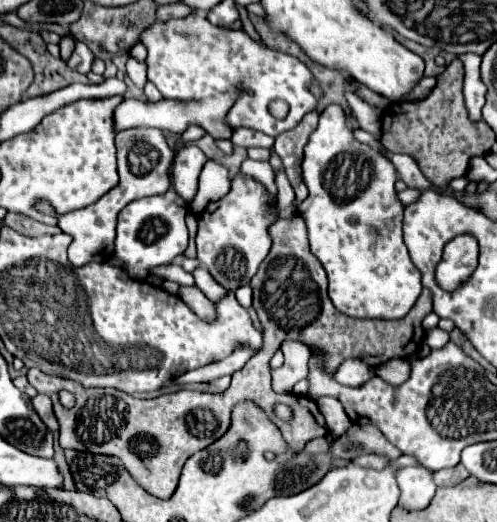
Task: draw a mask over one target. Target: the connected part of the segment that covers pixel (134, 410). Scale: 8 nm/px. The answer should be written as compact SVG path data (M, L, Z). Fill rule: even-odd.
M262 347L247 361L242 370L232 375L228 389L218 395L182 389L176 393L160 395L156 399L134 399L132 395L118 389L82 389L80 383L46 375L40 369L30 369L28 381L36 387L38 393L46 393L52 399L54 413L60 423L60 445L64 449L118 455L130 475L134 475L134 479L148 493L158 499L168 499L178 487L180 471L186 459L226 433L226 429L230 427L232 405L239 402L249 400L262 407L270 415L272 423L282 431L282 437L292 451L301 451L310 439L326 435L326 421L318 411L316 401L292 393L274 393L271 387L270 359L272 353ZM58 391L70 391L76 397L76 403L74 397L70 397L68 393L62 393L58 399ZM276 403L284 403L292 409L290 421L282 421L276 417Z

